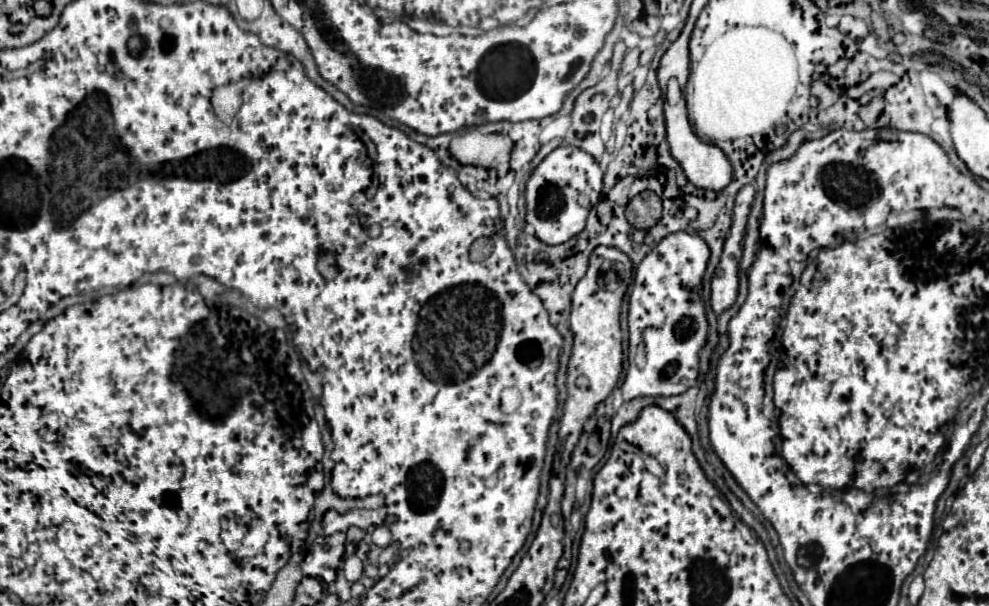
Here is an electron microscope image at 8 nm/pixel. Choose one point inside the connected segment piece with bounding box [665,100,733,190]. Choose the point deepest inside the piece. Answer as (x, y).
(705, 165)

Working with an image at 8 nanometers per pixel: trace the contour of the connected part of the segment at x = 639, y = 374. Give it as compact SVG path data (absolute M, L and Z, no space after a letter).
M689 232L665 236L637 266L629 298L629 370L621 386L623 400L643 396L677 396L691 388L699 374L699 350L707 338L701 302L701 280L709 246Z

